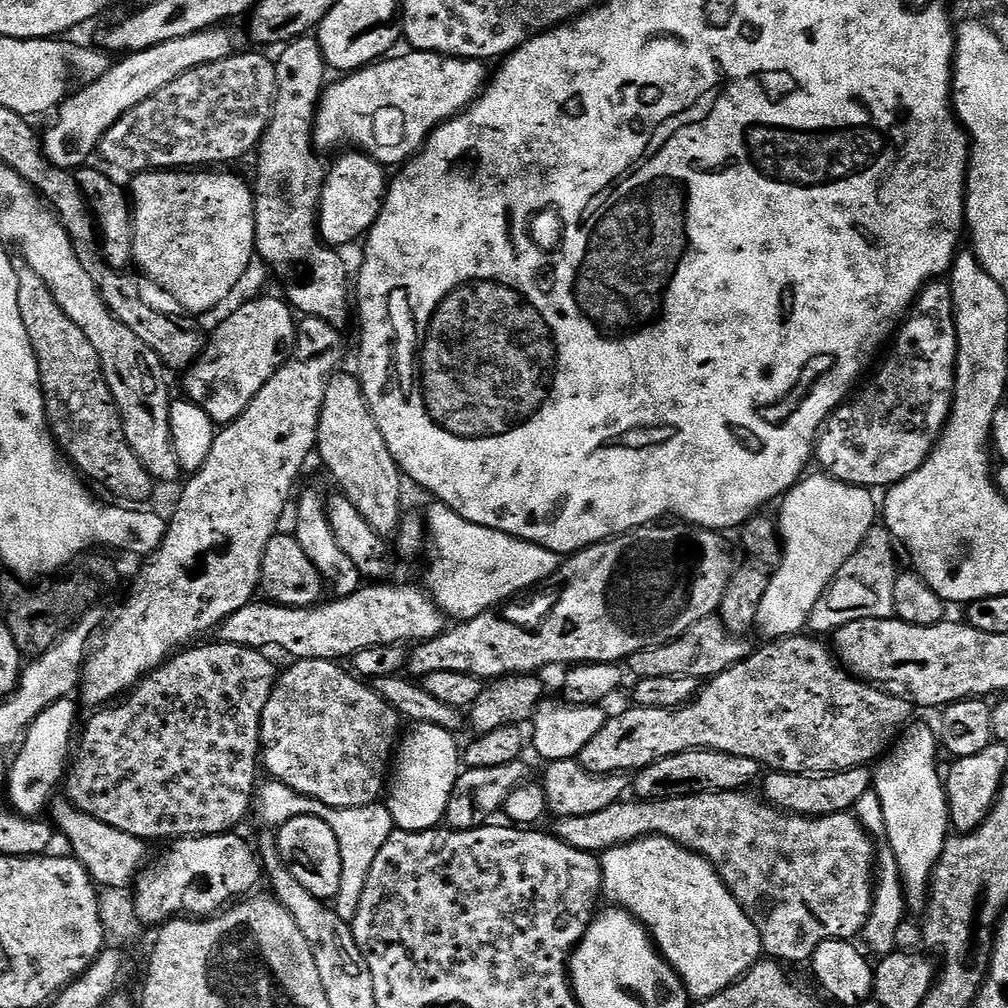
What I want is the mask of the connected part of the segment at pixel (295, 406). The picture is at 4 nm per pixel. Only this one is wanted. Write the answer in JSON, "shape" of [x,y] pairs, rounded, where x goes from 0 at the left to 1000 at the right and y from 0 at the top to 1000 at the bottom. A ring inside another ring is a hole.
{"shape":[[[314,313],[301,314],[301,316],[299,316],[297,320],[295,320],[294,344],[290,346],[290,352],[286,354],[285,359],[283,359],[283,361],[279,365],[274,366],[274,370],[270,372],[270,374],[268,375],[268,379],[264,379],[264,383],[260,383],[260,387],[256,387],[256,391],[252,395],[252,399],[248,399],[248,403],[244,403],[244,407],[242,408],[241,411],[238,412],[238,414],[235,417],[233,417],[232,419],[228,419],[227,421],[221,422],[221,424],[219,424],[217,428],[213,430],[213,433],[211,435],[211,442],[208,445],[208,450],[207,453],[204,454],[203,460],[200,461],[198,466],[194,468],[193,471],[189,473],[189,475],[188,475],[190,476],[188,478],[188,480],[186,478],[182,481],[183,489],[181,490],[181,496],[177,501],[176,509],[173,510],[171,516],[167,517],[167,529],[163,531],[163,537],[161,538],[161,542],[159,543],[159,545],[157,545],[156,548],[150,549],[150,551],[146,553],[147,557],[145,557],[144,560],[140,562],[139,568],[136,569],[135,576],[133,576],[131,579],[131,588],[128,589],[127,596],[125,596],[124,599],[120,601],[119,608],[117,608],[115,611],[115,616],[113,616],[112,619],[110,616],[110,618],[106,620],[105,626],[102,628],[102,630],[104,629],[103,636],[101,636],[100,639],[96,641],[96,643],[94,640],[94,642],[92,642],[90,646],[88,646],[84,654],[83,666],[79,672],[79,682],[77,684],[77,687],[78,689],[80,688],[83,689],[83,694],[85,697],[95,698],[91,700],[106,700],[112,697],[112,695],[114,695],[116,692],[122,691],[124,688],[134,683],[135,680],[139,678],[142,672],[146,671],[147,668],[151,667],[154,663],[159,662],[159,660],[162,659],[164,655],[168,654],[168,652],[170,652],[172,649],[180,646],[180,644],[182,644],[184,641],[189,640],[191,637],[197,636],[199,633],[202,633],[202,632],[197,633],[197,631],[204,630],[206,626],[207,630],[207,628],[209,628],[211,625],[217,623],[218,618],[220,618],[221,615],[223,615],[224,613],[228,613],[228,609],[232,609],[232,605],[240,605],[240,601],[244,601],[245,599],[251,598],[253,591],[250,590],[252,590],[253,587],[256,587],[256,584],[258,583],[258,566],[260,565],[260,554],[264,550],[264,542],[268,538],[268,534],[270,532],[275,531],[277,524],[274,523],[277,522],[278,515],[280,515],[282,512],[282,503],[285,502],[286,495],[288,495],[287,500],[288,497],[291,495],[290,483],[293,482],[294,475],[297,474],[298,467],[301,466],[302,459],[304,459],[306,456],[306,451],[308,451],[309,448],[311,451],[312,445],[314,443],[313,428],[315,427],[315,415],[317,414],[317,408],[319,407],[319,399],[323,395],[323,383],[327,379],[327,375],[330,373],[330,371],[338,368],[340,362],[337,360],[339,360],[341,357],[341,337],[339,334],[337,334],[337,332],[339,332],[338,326],[332,325],[330,321],[325,321],[319,315],[315,315]]]}

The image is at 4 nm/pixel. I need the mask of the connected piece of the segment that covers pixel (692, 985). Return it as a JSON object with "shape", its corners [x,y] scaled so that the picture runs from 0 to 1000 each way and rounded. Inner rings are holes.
{"shape":[[[638,829],[636,833],[606,841],[594,850],[594,854],[599,876],[598,888],[602,892],[604,889],[607,892],[604,894],[610,900],[624,905],[642,923],[652,944],[674,966],[688,993],[708,990],[754,955],[758,939],[756,931],[752,931],[748,915],[744,915],[728,887],[724,887],[724,883],[700,851],[660,829]]]}

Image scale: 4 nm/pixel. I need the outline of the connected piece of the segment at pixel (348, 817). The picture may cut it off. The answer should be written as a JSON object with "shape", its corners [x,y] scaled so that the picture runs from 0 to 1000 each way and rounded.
{"shape":[[[266,772],[257,779],[252,790],[253,805],[258,805],[258,813],[267,822],[277,822],[279,817],[288,815],[288,812],[311,810],[319,812],[327,823],[331,823],[331,831],[335,831],[335,843],[339,847],[339,879],[335,879],[335,887],[331,900],[335,911],[348,915],[355,907],[355,895],[359,895],[359,883],[363,883],[363,871],[367,871],[367,859],[371,859],[371,851],[375,851],[375,843],[383,839],[387,827],[391,824],[389,809],[384,797],[374,796],[367,800],[354,802],[328,802],[307,790],[288,784],[280,776]]]}

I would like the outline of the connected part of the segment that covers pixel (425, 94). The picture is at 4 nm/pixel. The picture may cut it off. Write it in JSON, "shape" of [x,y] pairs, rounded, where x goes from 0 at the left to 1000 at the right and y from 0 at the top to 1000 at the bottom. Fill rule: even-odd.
{"shape":[[[405,50],[402,56],[392,56],[364,63],[354,71],[333,77],[330,83],[328,80],[322,86],[313,108],[313,121],[310,129],[314,148],[333,147],[336,143],[345,142],[345,145],[355,145],[356,150],[368,155],[378,165],[400,164],[420,147],[436,123],[461,110],[482,83],[481,64],[474,60],[457,60],[454,56],[412,50]]]}

